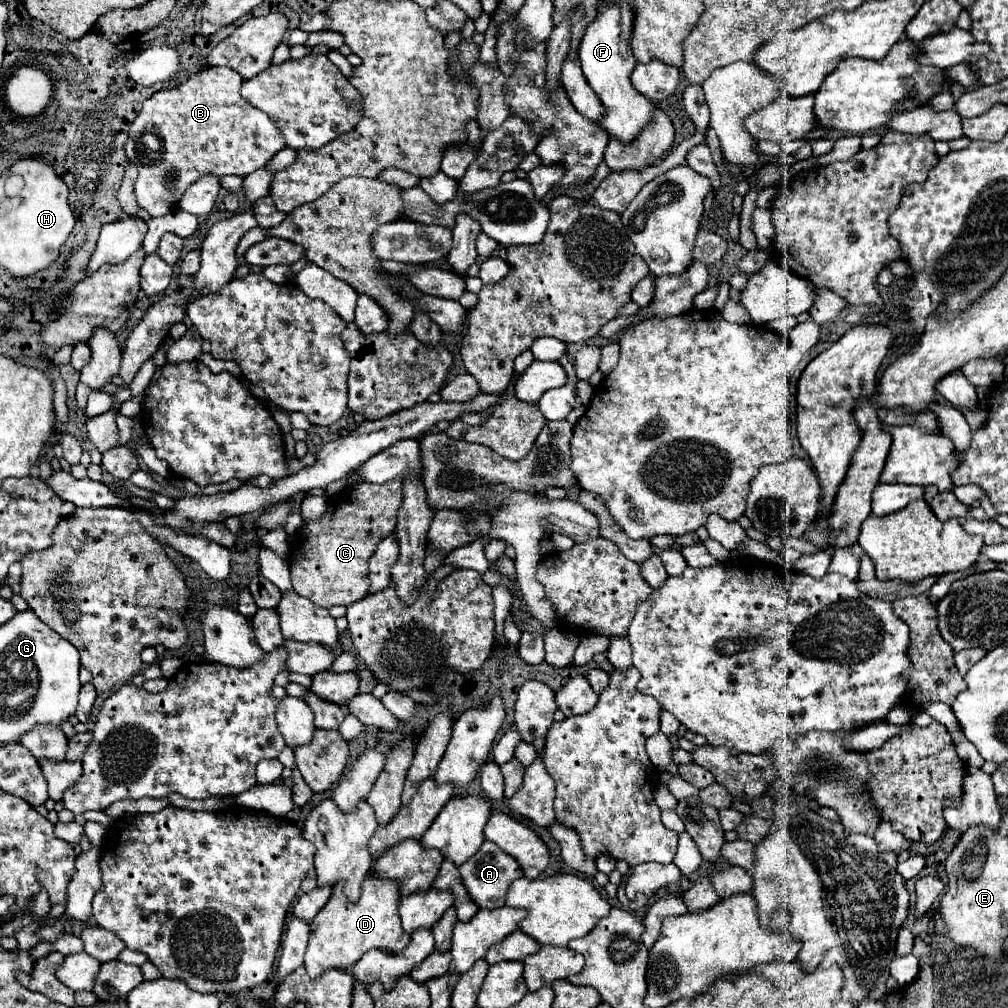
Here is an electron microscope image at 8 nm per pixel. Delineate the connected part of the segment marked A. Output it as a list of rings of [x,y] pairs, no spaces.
[[[485,841],[479,851],[469,857],[461,867],[459,867],[459,873],[463,877],[463,885],[469,893],[469,897],[477,903],[477,907],[481,909],[497,909],[497,907],[503,907],[505,905],[505,893],[507,893],[507,887],[511,885],[511,881],[519,879],[523,873],[519,869],[519,863],[509,857],[505,851],[501,851],[497,845]]]

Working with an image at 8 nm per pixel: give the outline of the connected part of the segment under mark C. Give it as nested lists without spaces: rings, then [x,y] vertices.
[[[389,481],[383,485],[361,483],[357,487],[345,487],[329,501],[329,513],[321,521],[303,521],[305,545],[297,547],[297,555],[291,555],[291,583],[295,593],[311,599],[319,607],[351,605],[367,595],[369,579],[363,577],[369,557],[375,553],[381,539],[395,531],[397,513],[403,505],[401,481]]]

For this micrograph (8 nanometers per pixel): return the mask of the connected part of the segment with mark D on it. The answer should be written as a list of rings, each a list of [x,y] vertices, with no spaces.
[[[367,877],[357,903],[351,903],[345,897],[341,885],[335,885],[331,899],[321,909],[321,913],[317,913],[311,925],[311,937],[305,953],[305,969],[309,977],[317,979],[329,969],[347,971],[361,959],[361,955],[371,949],[401,953],[409,945],[411,937],[401,927],[397,905],[399,897],[397,885],[393,885],[393,881],[373,881],[373,877]]]

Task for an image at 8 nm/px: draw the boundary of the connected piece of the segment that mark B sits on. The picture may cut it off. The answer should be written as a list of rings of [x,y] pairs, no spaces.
[[[207,67],[197,75],[191,75],[185,83],[163,89],[151,95],[137,119],[129,129],[129,141],[125,145],[127,159],[137,167],[139,179],[135,181],[135,195],[141,209],[145,209],[151,217],[165,215],[173,209],[185,189],[193,185],[205,173],[213,175],[249,175],[255,169],[261,169],[277,151],[285,147],[285,141],[273,121],[253,105],[249,105],[241,97],[243,77],[231,67]]]

